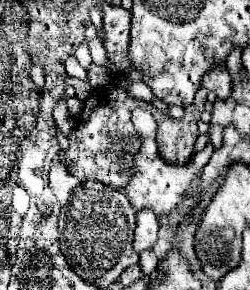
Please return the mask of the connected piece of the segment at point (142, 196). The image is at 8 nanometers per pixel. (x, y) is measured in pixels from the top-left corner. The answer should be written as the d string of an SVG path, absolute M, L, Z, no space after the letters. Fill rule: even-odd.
M136 108L132 112L132 122L138 130L138 134L142 136L142 148L140 152L136 154L134 158L134 166L136 166L136 174L134 174L134 180L130 180L130 186L126 188L126 196L130 200L130 204L136 208L136 210L144 210L144 208L150 208L154 210L158 216L162 214L170 214L182 200L184 200L184 192L188 190L190 186L190 180L208 164L210 156L212 156L212 146L208 144L202 152L198 152L188 164L182 164L182 166L170 166L166 160L160 158L158 154L158 148L156 148L156 124L154 122L146 122L146 120L154 120L154 116L146 110L146 108Z

